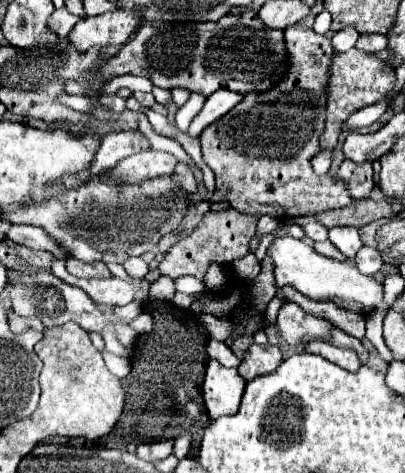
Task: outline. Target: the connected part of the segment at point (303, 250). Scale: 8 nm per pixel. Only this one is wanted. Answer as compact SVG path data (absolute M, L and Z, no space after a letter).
M290 235L276 239L270 247L270 255L274 259L274 277L278 287L292 285L296 291L304 293L306 297L322 299L322 301L328 301L332 297L358 301L364 305L364 311L362 311L364 315L376 313L382 305L384 287L376 279L362 275L354 265L354 261L334 261L328 257L322 257L306 241L294 239Z

